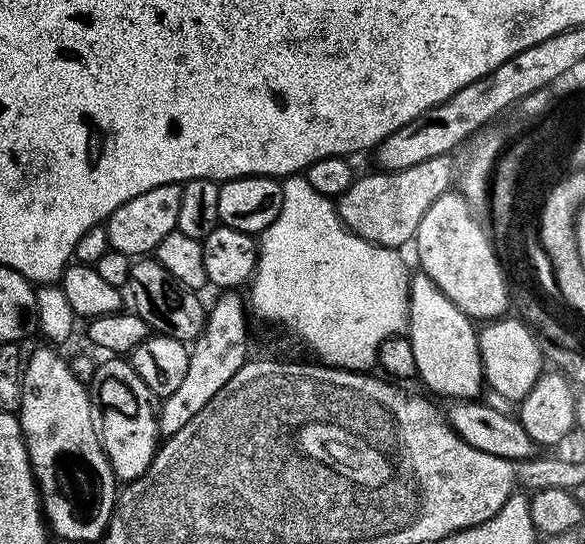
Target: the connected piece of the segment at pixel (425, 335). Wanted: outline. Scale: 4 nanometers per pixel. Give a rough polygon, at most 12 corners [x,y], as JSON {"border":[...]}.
{"border":[[421,272],[408,335],[433,395],[484,392],[479,329]]}

